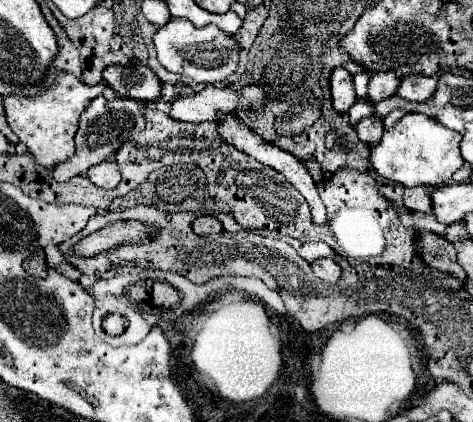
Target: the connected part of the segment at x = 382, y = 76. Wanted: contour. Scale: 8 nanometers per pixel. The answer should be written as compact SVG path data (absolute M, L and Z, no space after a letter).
M377 72L371 76L369 86L367 86L367 96L371 102L379 102L385 98L391 98L397 92L399 78L393 76L393 72Z

